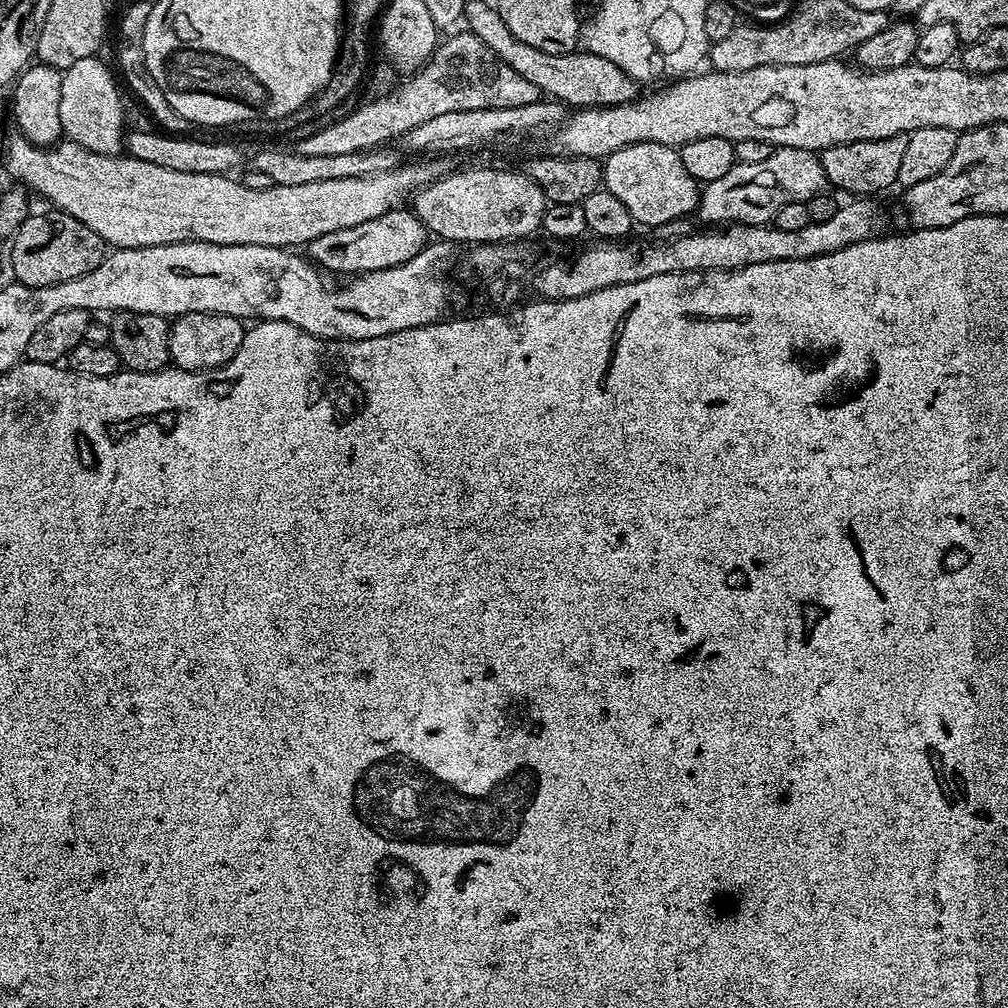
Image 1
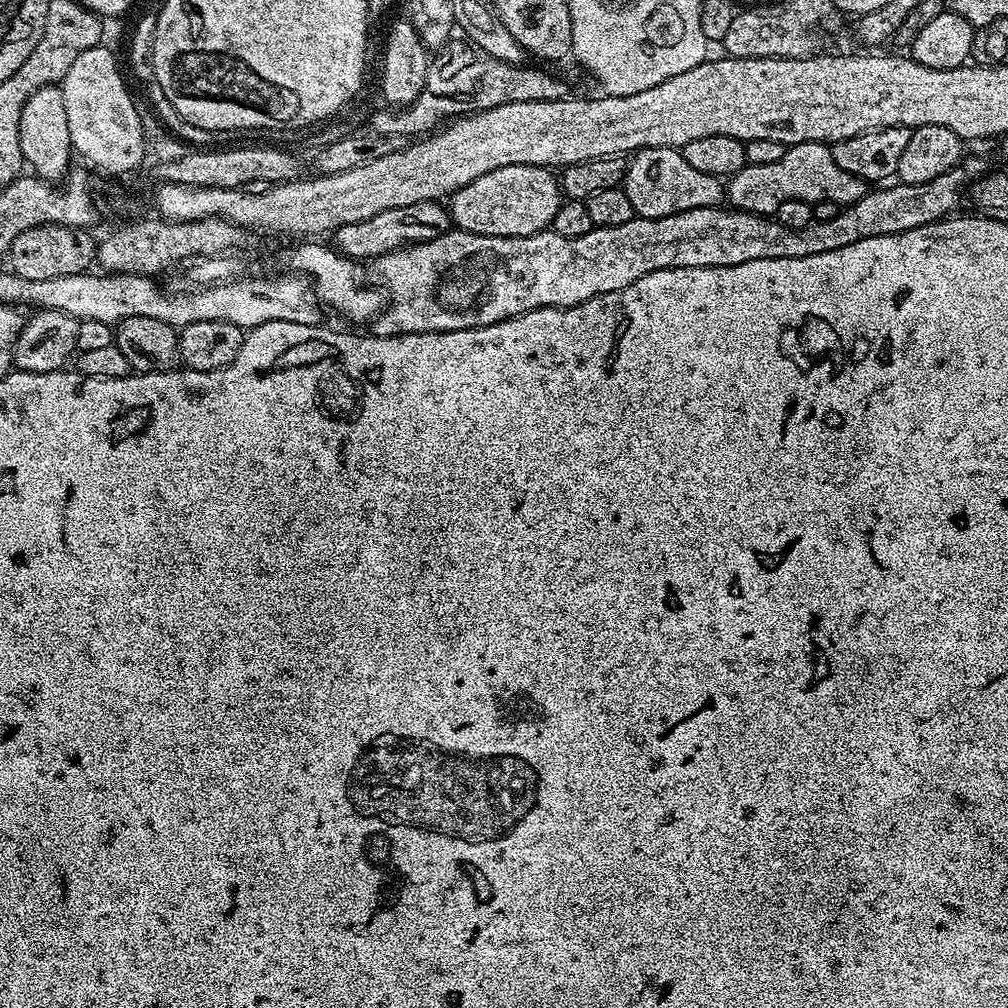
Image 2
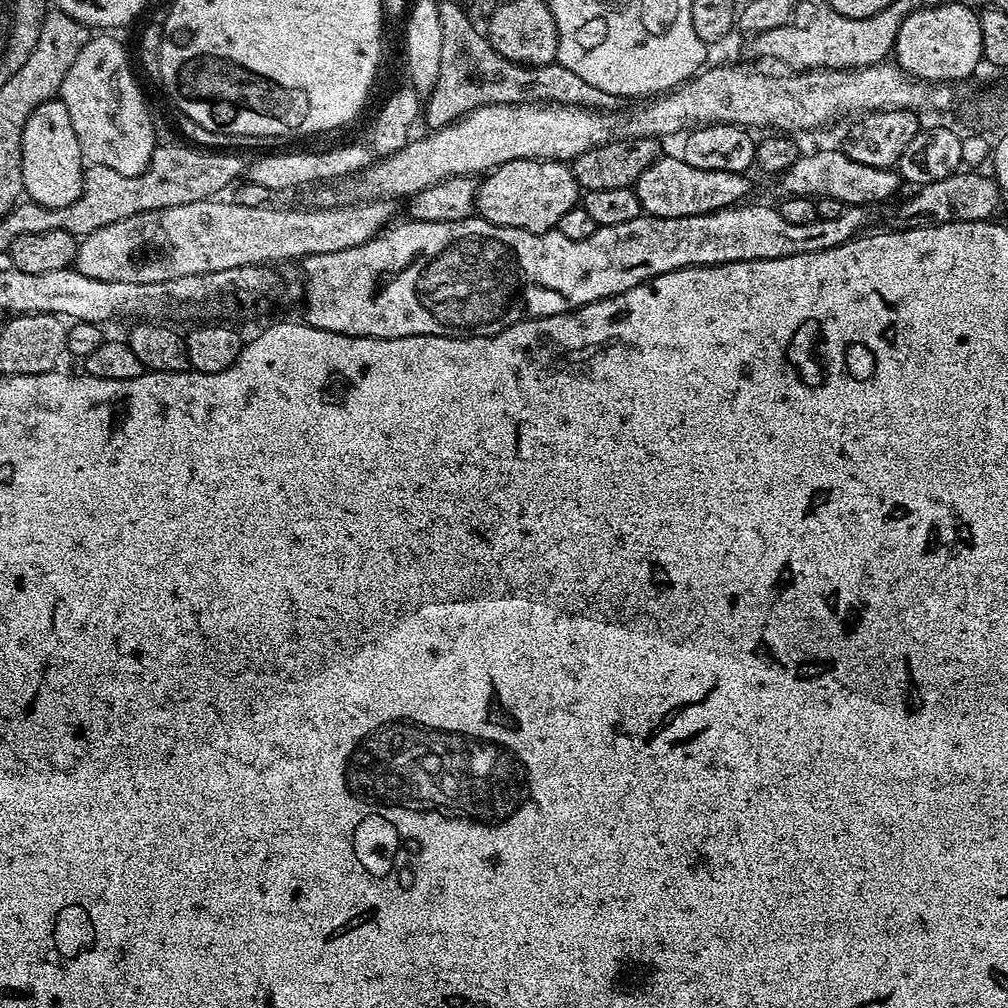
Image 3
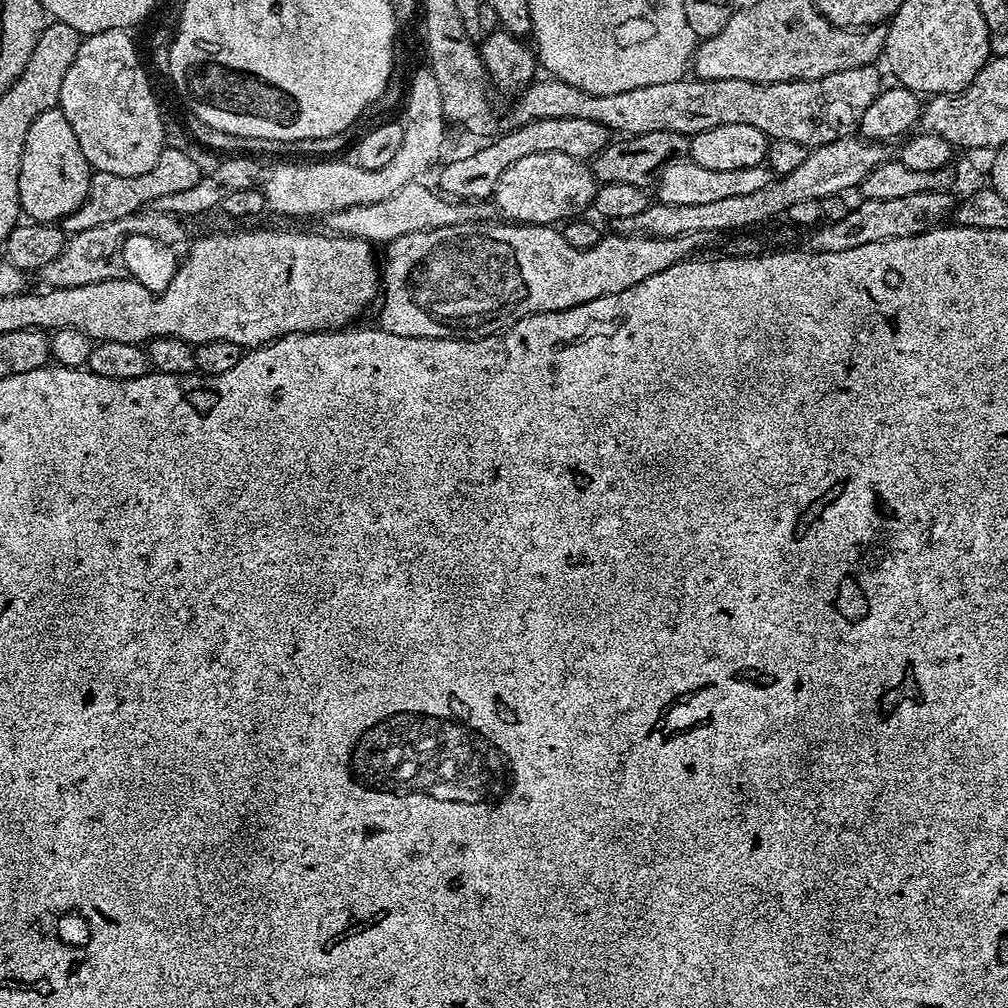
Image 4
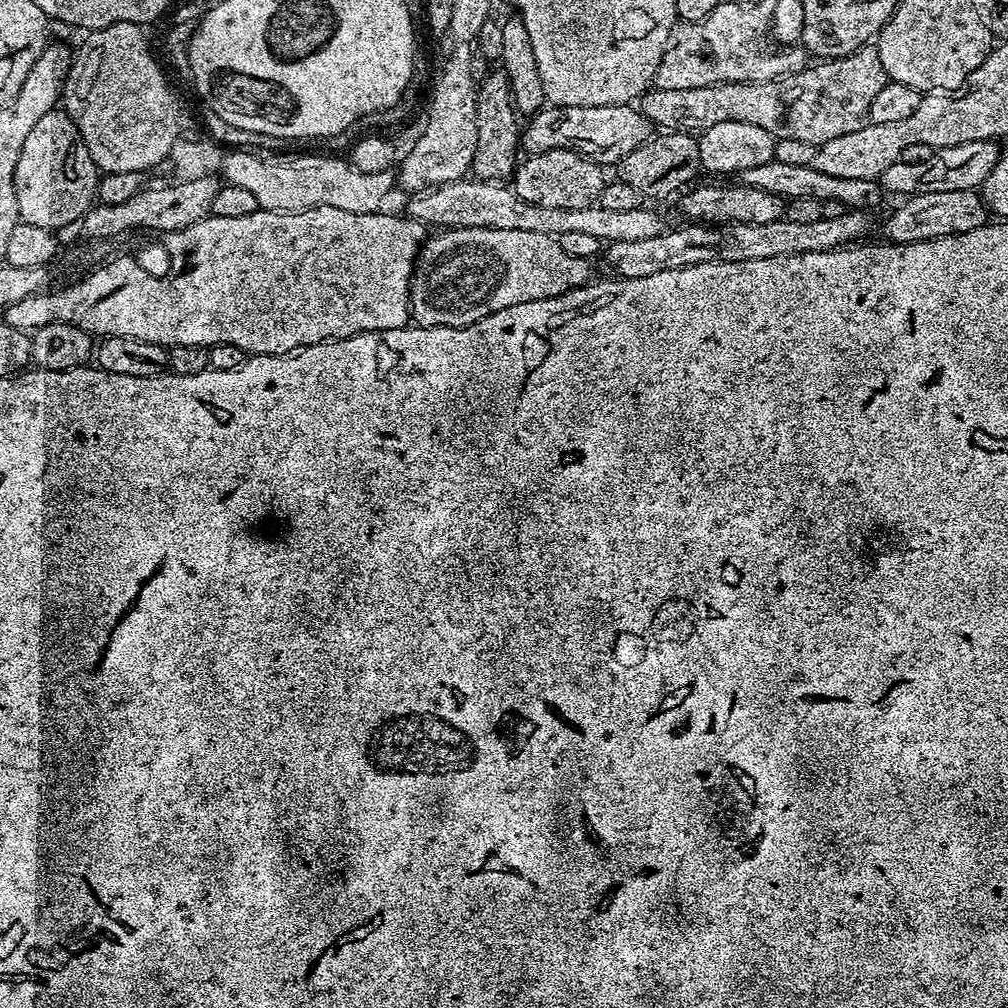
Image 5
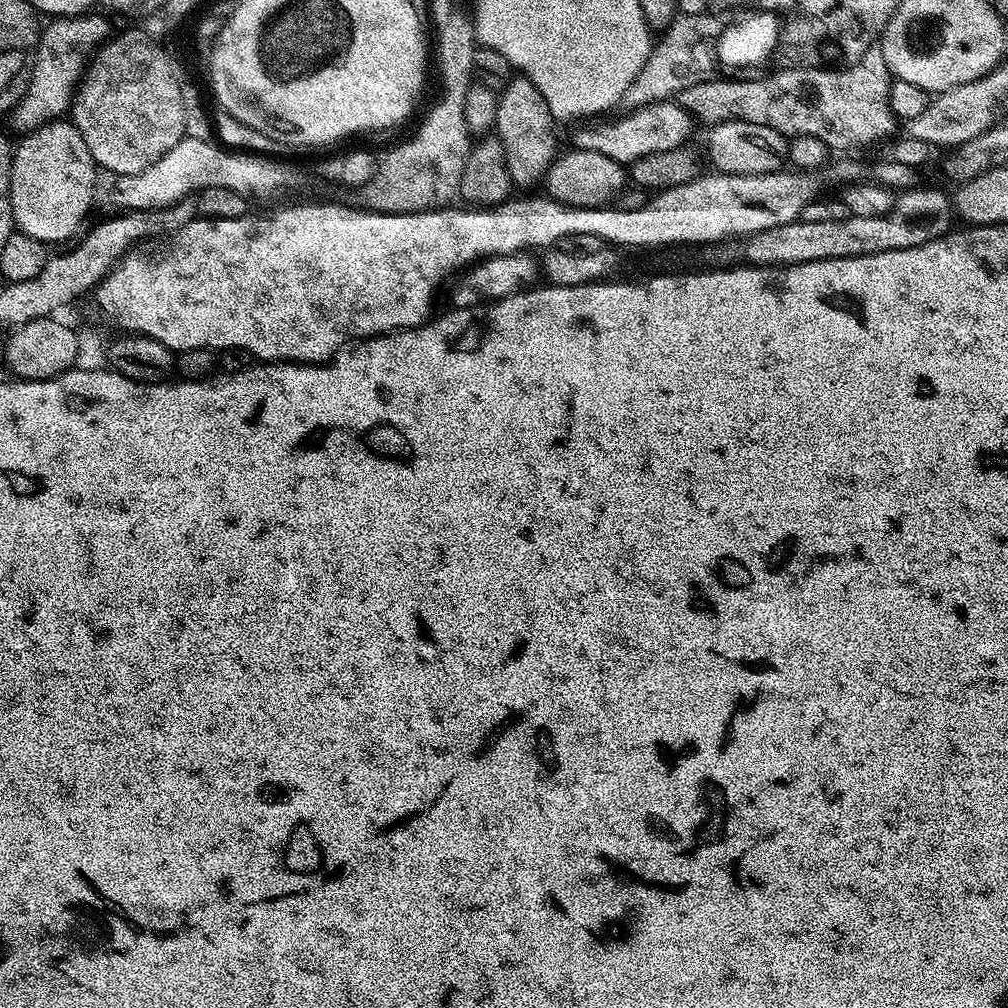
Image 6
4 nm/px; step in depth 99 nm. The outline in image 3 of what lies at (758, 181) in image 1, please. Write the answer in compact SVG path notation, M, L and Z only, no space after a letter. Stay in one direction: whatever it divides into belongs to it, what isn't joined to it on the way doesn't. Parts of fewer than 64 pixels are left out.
M842 150L836 152L812 152L801 154L790 167L779 177L778 183L790 196L829 196L837 200L840 206L873 206L884 204L899 188L902 181L896 168L879 168L878 166L862 166L862 162L854 162Z

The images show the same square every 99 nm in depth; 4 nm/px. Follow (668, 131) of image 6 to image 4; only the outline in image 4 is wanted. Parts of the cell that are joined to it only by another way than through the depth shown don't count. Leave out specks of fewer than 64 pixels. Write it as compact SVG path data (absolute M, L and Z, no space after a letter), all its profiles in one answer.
M542 118L531 120L508 131L512 132L505 131L488 142L493 144L488 144L469 156L460 156L457 160L450 161L436 176L435 183L439 191L457 200L488 200L495 193L498 178L506 170L510 170L514 162L526 158L526 154L557 152L570 154L570 158L588 162L610 142L609 129L598 122L590 122L587 118Z

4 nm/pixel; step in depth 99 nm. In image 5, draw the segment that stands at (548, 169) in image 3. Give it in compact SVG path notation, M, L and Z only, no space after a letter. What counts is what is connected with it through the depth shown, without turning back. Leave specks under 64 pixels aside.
M550 150L546 154L528 156L514 173L514 187L518 198L542 206L558 206L562 210L588 208L597 203L604 191L605 169L594 160L588 160L570 150Z

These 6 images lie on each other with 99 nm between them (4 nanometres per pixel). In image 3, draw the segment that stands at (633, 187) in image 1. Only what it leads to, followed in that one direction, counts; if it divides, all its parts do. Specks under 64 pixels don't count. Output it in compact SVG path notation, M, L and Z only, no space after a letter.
M664 154L649 168L642 170L634 187L641 213L658 218L690 218L698 214L717 212L723 208L737 207L752 188L748 178L743 172L698 170L698 166L690 166L679 155Z

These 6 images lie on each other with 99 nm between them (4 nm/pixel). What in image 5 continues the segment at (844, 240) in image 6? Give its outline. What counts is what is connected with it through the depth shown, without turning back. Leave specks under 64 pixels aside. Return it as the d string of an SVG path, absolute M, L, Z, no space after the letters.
M934 190L934 194L910 196L897 204L900 205L884 220L883 239L893 244L913 244L946 238L950 234L966 234L966 230L978 230L978 226L990 220L984 197L976 190Z

